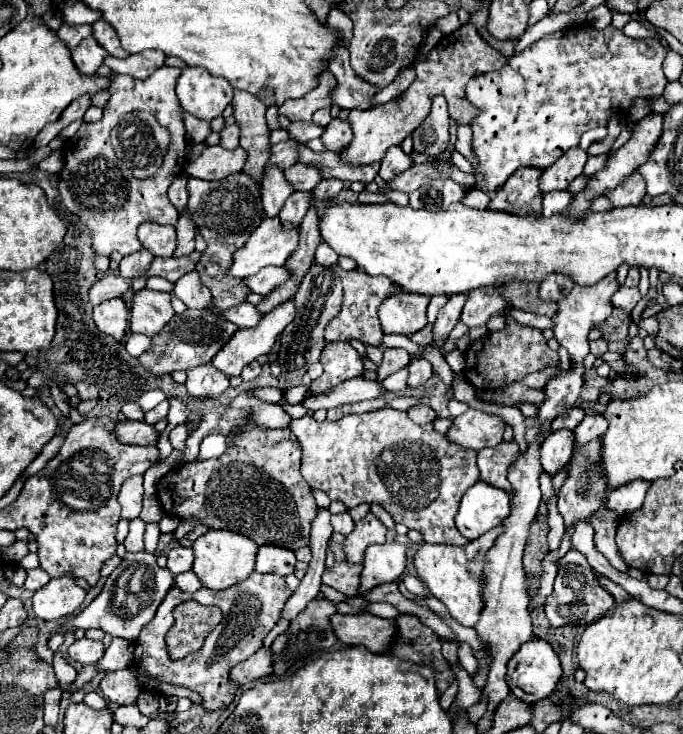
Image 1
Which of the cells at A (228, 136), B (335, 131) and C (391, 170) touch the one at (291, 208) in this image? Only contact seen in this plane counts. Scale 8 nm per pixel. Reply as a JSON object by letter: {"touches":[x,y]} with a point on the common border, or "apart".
{"A":"apart","B":"apart","C":"apart"}

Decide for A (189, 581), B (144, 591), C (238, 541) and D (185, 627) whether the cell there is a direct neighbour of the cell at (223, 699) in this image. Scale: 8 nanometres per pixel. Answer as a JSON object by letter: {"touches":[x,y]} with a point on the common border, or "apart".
{"A":{"touches":[187,591]},"B":{"touches":[154,614]},"C":{"touches":[230,586]},"D":{"touches":[207,633]}}

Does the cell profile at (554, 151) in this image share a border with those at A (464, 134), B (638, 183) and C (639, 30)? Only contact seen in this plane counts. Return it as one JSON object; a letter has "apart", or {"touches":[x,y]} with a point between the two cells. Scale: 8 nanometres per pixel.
{"A":{"touches":[473,149]},"B":"apart","C":{"touches":[637,37]}}

